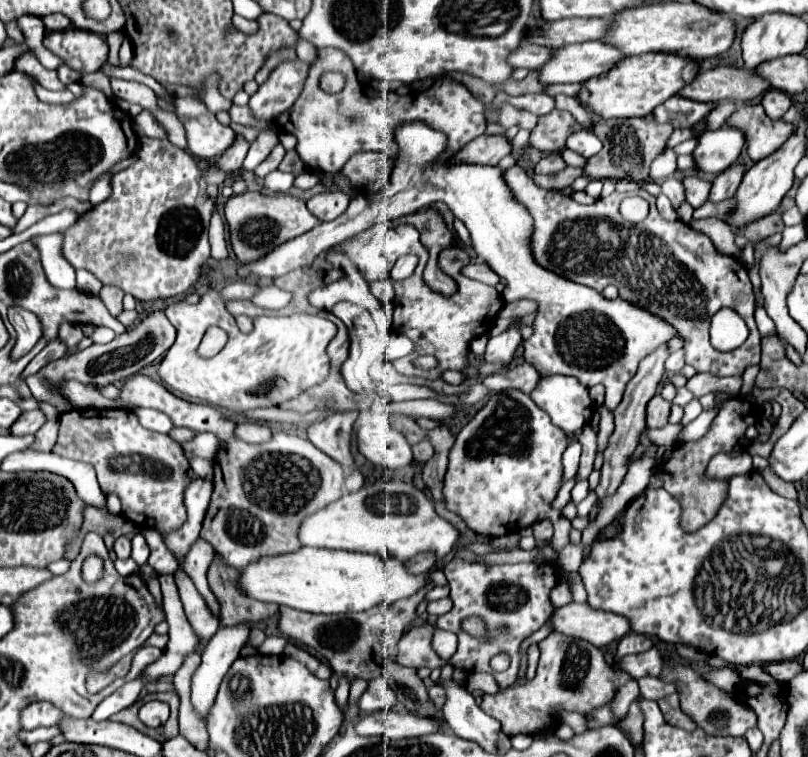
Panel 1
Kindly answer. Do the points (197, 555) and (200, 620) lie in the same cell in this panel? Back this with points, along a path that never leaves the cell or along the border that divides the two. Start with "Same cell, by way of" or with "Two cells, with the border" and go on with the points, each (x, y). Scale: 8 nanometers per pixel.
Two cells, with the border (180, 569), (191, 577), (196, 589), (202, 593), (211, 612), (219, 616)

